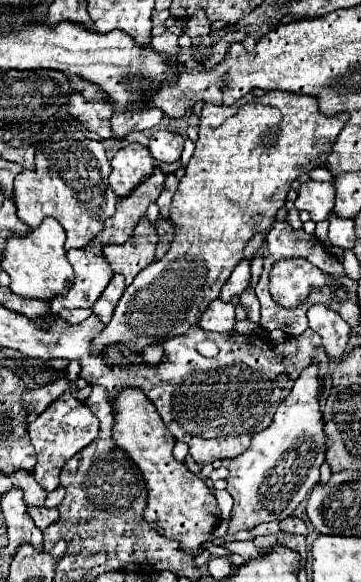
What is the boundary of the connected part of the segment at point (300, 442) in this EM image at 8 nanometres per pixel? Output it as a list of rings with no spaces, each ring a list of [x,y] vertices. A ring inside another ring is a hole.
[[[313,362],[303,370],[289,396],[279,404],[273,422],[251,438],[251,446],[229,464],[227,492],[233,496],[233,514],[229,524],[229,534],[239,530],[253,530],[263,522],[281,522],[293,514],[293,510],[303,502],[313,486],[319,482],[319,468],[325,462],[327,436],[325,422],[321,416],[321,378],[319,366]],[[263,484],[263,500],[259,486]]]

